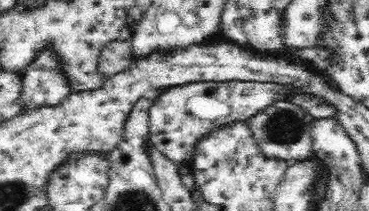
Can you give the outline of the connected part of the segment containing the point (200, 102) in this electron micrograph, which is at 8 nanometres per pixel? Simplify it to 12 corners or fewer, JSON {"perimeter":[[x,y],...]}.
{"perimeter":[[173,85],[153,99],[151,144],[192,172],[200,143],[247,123],[288,87]]}

